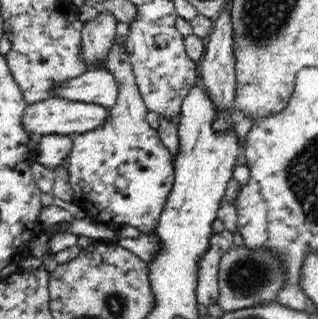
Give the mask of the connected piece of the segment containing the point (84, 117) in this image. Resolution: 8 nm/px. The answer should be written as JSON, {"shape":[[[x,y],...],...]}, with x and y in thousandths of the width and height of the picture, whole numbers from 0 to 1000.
{"shape":[[[198,304],[142,310],[88,329],[72,389],[113,433],[157,417],[236,423],[324,395],[343,370],[343,339],[302,323],[217,317]]]}

